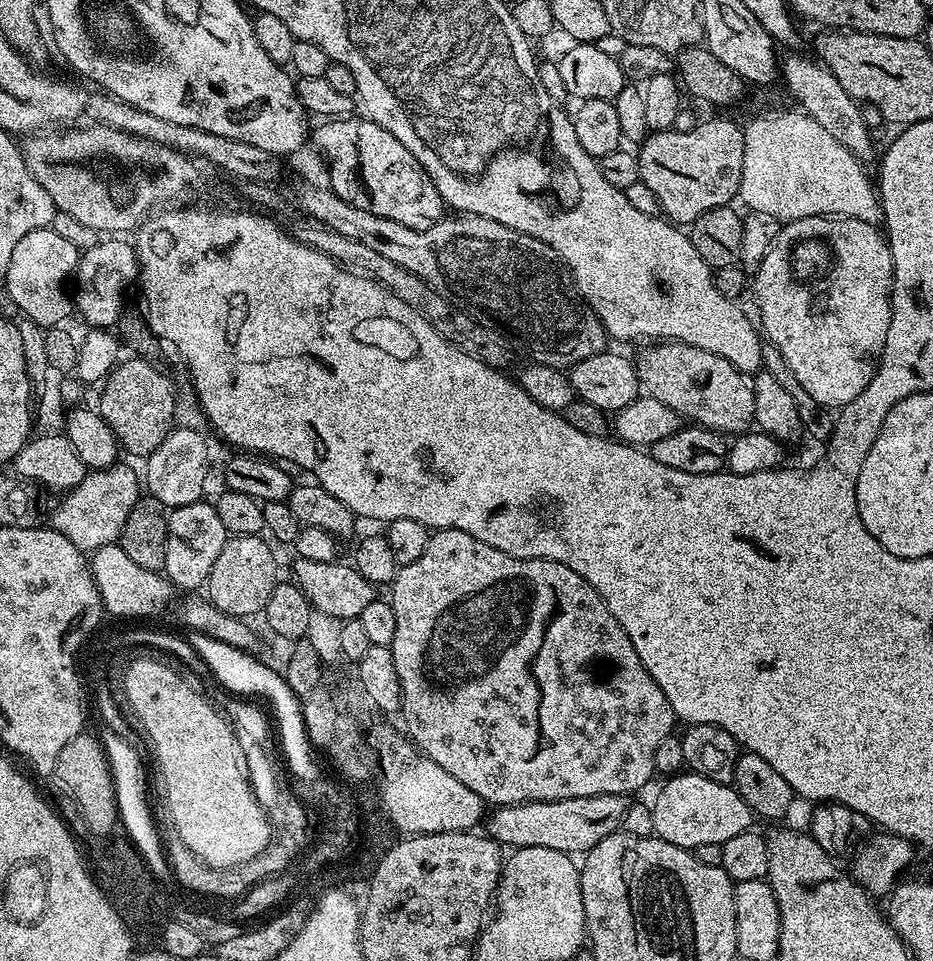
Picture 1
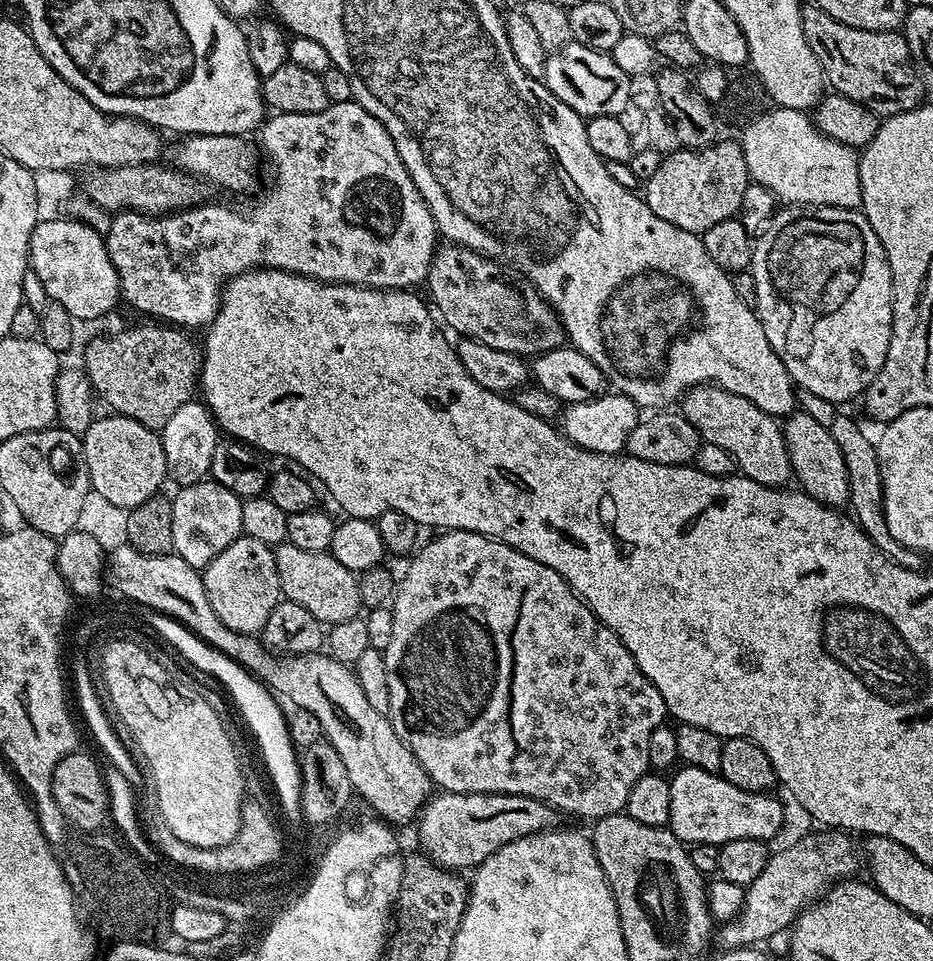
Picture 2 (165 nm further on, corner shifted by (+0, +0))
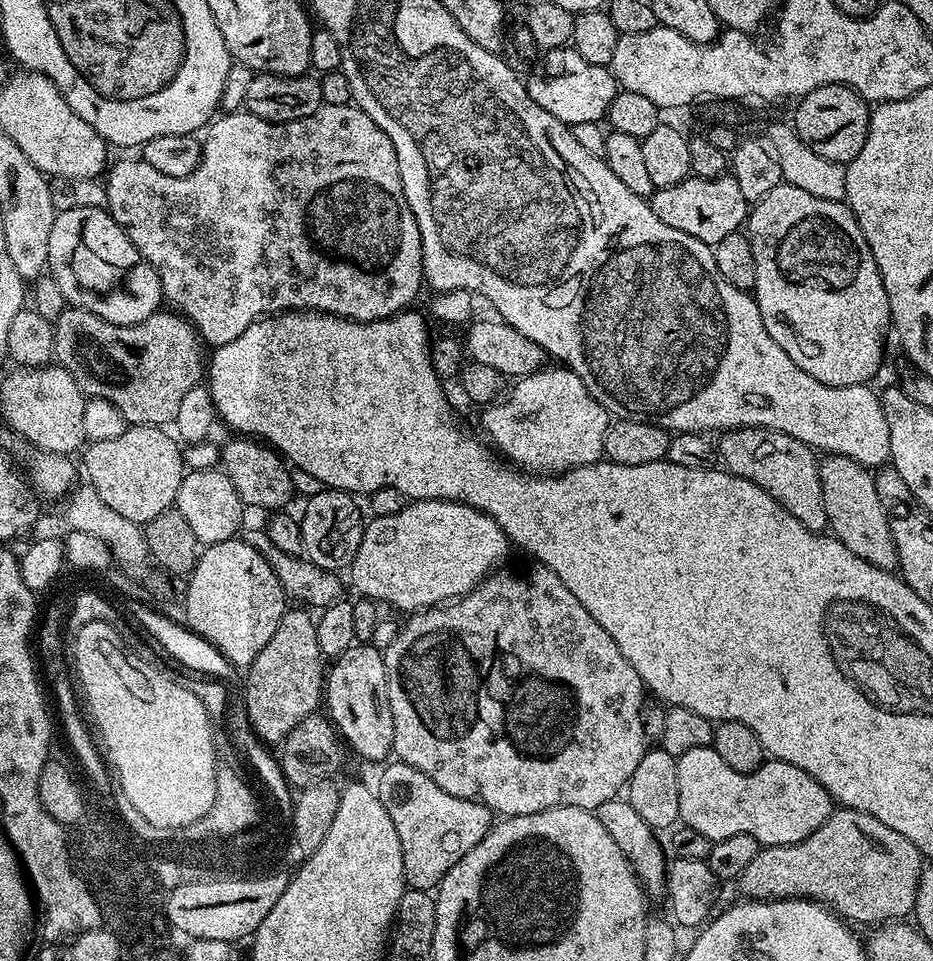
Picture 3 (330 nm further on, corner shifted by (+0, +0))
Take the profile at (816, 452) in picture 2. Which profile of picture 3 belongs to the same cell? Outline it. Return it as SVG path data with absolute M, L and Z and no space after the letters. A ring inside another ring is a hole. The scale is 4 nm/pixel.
M825 455L820 460L820 477L822 478L822 502L826 510L828 528L850 554L889 570L898 565L898 554L890 534L888 515L878 498L878 486L875 475L845 456Z

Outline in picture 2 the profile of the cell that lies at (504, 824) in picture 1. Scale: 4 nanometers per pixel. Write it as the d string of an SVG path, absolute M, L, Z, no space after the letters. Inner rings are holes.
M445 792L433 795L420 810L420 844L423 855L441 868L475 870L494 850L502 850L518 838L538 834L561 823L561 813L549 804L525 796L510 794L474 794Z

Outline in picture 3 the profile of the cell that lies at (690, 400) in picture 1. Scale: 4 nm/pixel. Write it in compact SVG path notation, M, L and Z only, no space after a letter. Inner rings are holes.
M730 428L718 440L718 456L724 459L723 467L754 486L762 486L806 530L820 534L828 528L826 510L822 502L822 478L820 477L820 460L817 453L808 444L790 438L769 428Z

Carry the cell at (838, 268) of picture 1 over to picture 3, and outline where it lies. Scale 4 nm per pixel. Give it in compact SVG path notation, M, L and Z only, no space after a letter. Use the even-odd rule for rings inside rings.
M782 182L778 186L774 186L774 190L770 190L770 194L766 194L751 205L746 221L746 235L754 250L754 266L758 270L754 299L770 338L774 338L774 342L778 342L778 346L782 346L782 350L786 350L786 354L790 354L792 361L798 366L802 366L802 370L806 370L806 374L810 374L810 378L818 378L818 382L822 382L826 386L868 384L871 376L879 370L880 359L884 356L884 331L892 324L892 311L886 294L886 286L882 282L882 274L874 262L874 254L870 254L870 246L847 203L816 198L812 194L807 194L806 190Z

